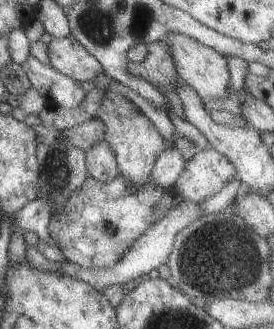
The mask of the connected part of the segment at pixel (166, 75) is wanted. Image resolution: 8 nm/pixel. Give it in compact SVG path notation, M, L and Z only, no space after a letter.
M161 39L146 46L149 48L146 58L138 64L127 62L124 70L129 75L153 84L165 97L167 91L176 91L176 85L173 84L176 81L176 71L170 52L166 49L167 42Z

